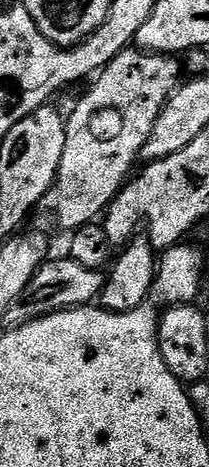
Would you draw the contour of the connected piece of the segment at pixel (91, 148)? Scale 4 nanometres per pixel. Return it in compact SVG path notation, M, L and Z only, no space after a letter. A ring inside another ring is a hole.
M140 50L121 52L102 72L97 73L92 83L88 85L90 88L86 90L85 97L74 106L73 113L68 113L65 122L63 158L59 158L57 180L40 203L40 207L45 208L46 214L59 227L76 230L85 224L94 223L108 208L117 193L125 187L134 171L133 163L138 163L143 146L147 138L151 138L151 130L163 106L179 87L183 64L177 60L180 59L169 54L154 54Z

